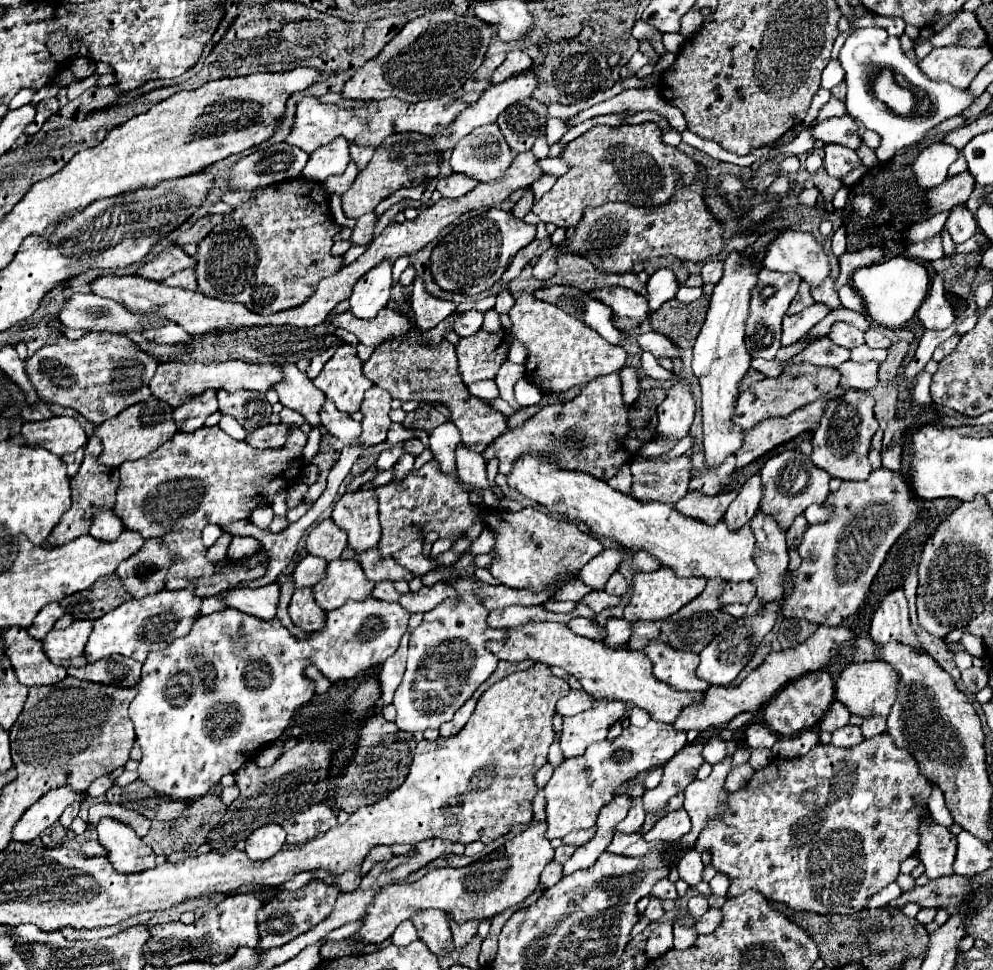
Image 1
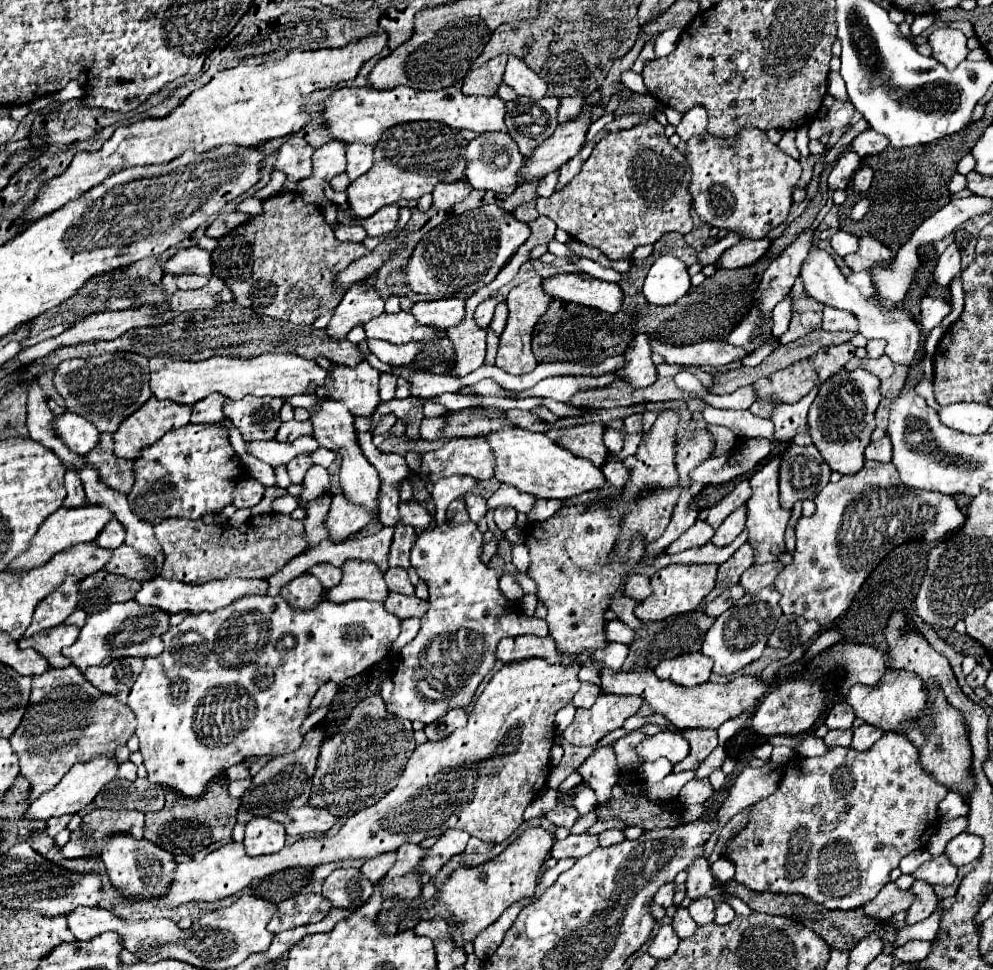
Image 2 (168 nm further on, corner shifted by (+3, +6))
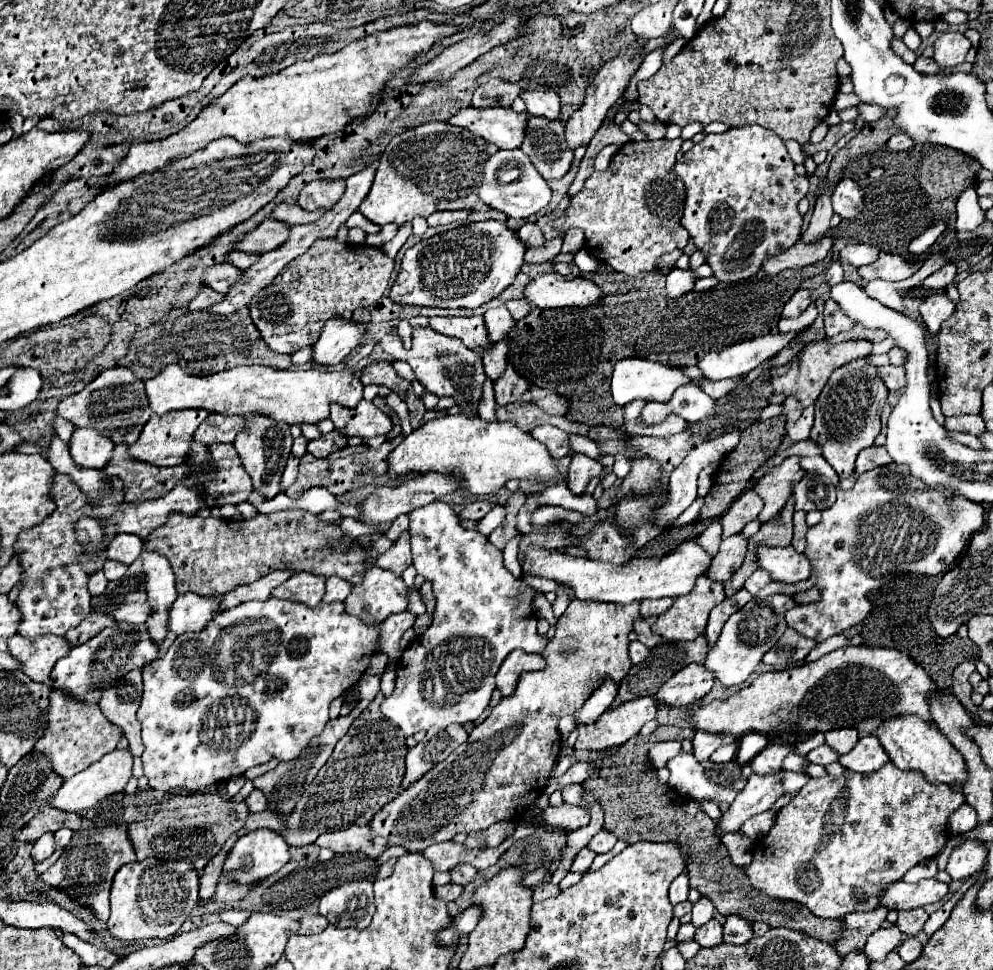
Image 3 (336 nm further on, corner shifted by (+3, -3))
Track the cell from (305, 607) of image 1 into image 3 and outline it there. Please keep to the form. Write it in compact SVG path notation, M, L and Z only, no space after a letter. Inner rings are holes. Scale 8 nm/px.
M307 572L293 574L291 580L283 582L281 586L273 588L271 596L285 598L291 602L301 602L307 606L315 606L321 602L325 594L325 576L315 576Z

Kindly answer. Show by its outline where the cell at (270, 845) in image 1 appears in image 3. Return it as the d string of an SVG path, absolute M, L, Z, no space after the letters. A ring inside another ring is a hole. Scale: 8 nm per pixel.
M267 828L243 834L223 864L223 872L233 876L237 884L255 884L279 872L289 862L289 846Z

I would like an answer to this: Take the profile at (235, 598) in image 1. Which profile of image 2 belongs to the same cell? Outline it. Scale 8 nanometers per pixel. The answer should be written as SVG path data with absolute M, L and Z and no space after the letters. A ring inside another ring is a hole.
M155 577L155 579L151 579L151 583L149 581L143 583L143 587L135 595L135 599L141 605L153 605L167 613L191 611L197 615L203 611L209 611L209 613L217 611L247 595L267 595L267 581L263 581L263 579L225 579L225 581L215 581L215 583L203 583L203 585L187 585L181 581L167 581L163 577Z

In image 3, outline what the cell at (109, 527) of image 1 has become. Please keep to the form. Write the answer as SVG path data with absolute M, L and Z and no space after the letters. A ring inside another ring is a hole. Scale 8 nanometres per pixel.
M119 534L107 548L107 556L111 560L123 562L123 564L133 564L143 550L143 540L135 534Z

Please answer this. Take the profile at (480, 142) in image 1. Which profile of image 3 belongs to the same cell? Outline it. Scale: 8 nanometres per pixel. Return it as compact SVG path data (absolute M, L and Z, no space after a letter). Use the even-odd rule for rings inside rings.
M499 150L485 164L485 178L479 188L479 198L491 208L521 220L541 212L551 202L551 188L523 150Z

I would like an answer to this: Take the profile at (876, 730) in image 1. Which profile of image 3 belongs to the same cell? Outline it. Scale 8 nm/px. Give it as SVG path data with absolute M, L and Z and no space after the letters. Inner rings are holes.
M873 734L861 738L849 754L839 756L841 766L845 766L847 770L853 770L853 772L863 772L863 774L879 770L885 762L889 762L889 756Z

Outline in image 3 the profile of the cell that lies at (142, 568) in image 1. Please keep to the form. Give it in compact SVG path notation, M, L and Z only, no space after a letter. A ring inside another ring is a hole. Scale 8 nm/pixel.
M107 560L105 566L103 566L103 574L107 580L119 580L123 574L125 574L127 566L125 564L119 564L119 562L113 562L113 560Z

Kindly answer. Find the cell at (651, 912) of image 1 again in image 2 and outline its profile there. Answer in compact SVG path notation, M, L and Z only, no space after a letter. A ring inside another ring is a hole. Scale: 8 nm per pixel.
M667 883L667 885L663 885L657 893L655 893L655 903L657 905L661 905L661 907L671 907L673 905L673 891L675 889L675 883Z

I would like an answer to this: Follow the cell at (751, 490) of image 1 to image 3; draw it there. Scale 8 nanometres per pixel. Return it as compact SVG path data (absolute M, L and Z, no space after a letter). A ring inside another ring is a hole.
M735 534L731 538L725 538L721 542L719 552L713 556L711 568L707 570L707 576L715 582L725 582L729 580L737 568L743 564L747 554L747 540L743 538L743 534Z

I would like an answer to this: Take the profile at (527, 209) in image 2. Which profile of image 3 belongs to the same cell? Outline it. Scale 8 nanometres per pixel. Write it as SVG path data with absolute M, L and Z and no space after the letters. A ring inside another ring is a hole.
M531 222L525 224L525 226L517 232L517 236L519 236L519 240L523 240L523 244L525 244L527 248L537 248L537 246L543 246L543 244L545 244L545 238L543 238L539 226L537 226L537 224L531 224Z

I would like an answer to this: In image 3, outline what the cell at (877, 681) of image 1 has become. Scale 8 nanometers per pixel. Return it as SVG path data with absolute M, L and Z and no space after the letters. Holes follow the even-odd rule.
M899 716L895 720L885 720L877 730L877 738L887 750L891 762L901 770L921 772L931 784L963 786L967 782L967 766L963 756L953 748L939 728L919 720L919 716Z

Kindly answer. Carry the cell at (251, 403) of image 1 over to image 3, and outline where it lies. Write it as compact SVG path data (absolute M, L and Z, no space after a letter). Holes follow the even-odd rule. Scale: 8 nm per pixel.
M251 416L251 420L245 420L249 432L239 432L235 440L235 450L241 458L243 468L253 480L253 488L265 498L271 500L281 492L281 476L285 470L285 462L291 454L293 438L289 434L287 424L279 424L277 420L267 420L263 416Z

